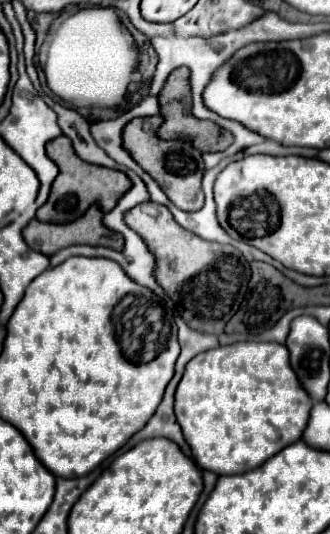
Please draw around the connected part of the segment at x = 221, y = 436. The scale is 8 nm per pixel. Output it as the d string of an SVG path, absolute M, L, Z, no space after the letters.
M238 341L204 351L186 365L184 377L176 389L174 411L192 455L202 469L218 475L244 473L260 467L266 459L302 437L314 401L306 397L306 391L302 391L302 383L298 383L298 375L294 375L288 355L290 353L286 351L286 345Z

